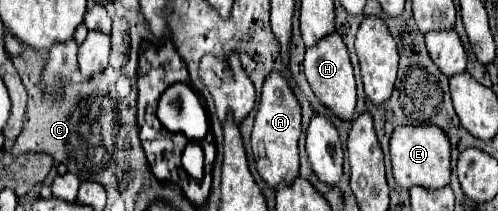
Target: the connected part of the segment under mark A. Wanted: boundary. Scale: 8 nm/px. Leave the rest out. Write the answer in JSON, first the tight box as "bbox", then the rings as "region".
{"bbox":[251,72,301,190],"region":[[[273,72],[263,84],[263,96],[261,96],[257,116],[255,116],[255,126],[253,126],[253,136],[251,136],[251,148],[253,148],[257,174],[271,190],[277,190],[279,184],[283,182],[293,184],[293,180],[297,180],[299,176],[299,150],[297,150],[299,136],[301,136],[299,102],[293,96],[285,78]]]}

